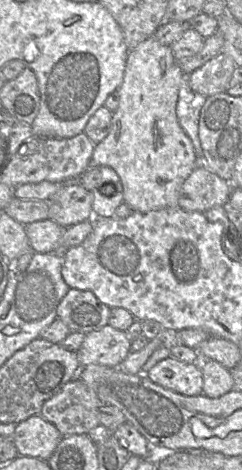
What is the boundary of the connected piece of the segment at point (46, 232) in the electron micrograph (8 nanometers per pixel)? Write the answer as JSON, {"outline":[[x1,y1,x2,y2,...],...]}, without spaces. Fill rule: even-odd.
{"outline":[[51,219,24,225,30,247,35,253,62,253,64,227]]}

